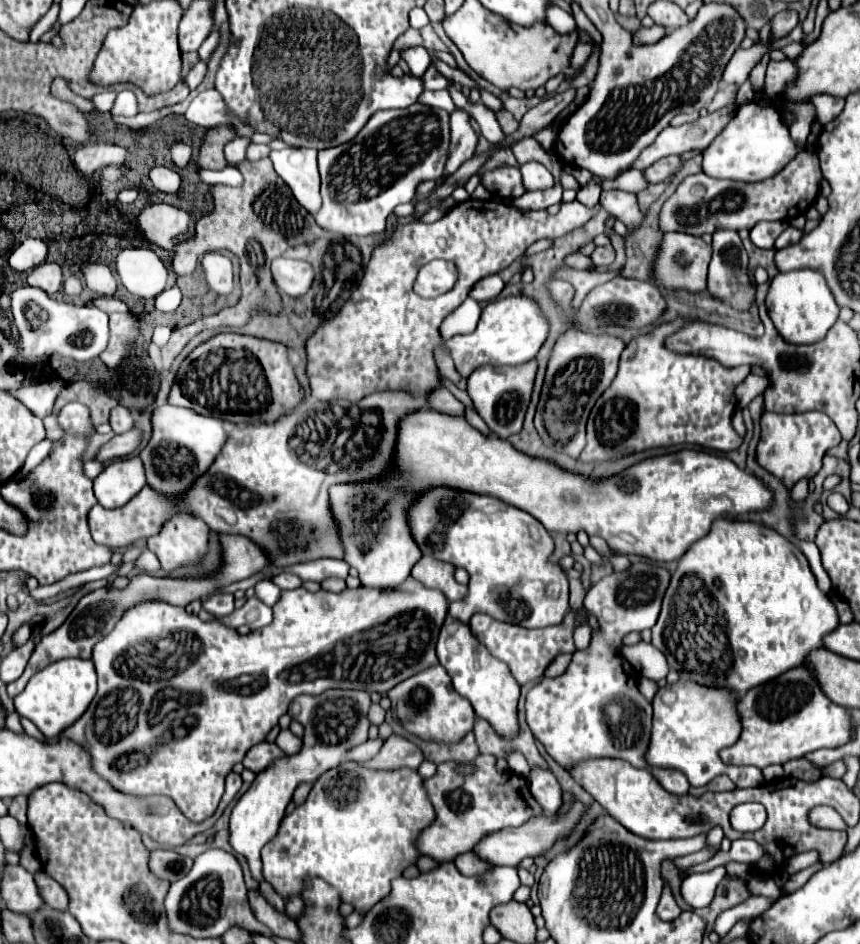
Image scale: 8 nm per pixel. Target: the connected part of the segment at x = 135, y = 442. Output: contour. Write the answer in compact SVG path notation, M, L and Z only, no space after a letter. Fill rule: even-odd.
M133 427L131 431L123 433L123 435L115 435L109 443L105 443L97 455L97 459L101 463L105 461L113 461L113 459L121 459L121 457L129 457L139 445L141 445L141 435L143 431Z

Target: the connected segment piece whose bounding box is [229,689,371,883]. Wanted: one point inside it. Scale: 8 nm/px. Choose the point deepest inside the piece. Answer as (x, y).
(335, 721)

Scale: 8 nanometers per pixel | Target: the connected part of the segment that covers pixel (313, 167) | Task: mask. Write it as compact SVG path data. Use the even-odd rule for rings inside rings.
M291 149L269 153L277 175L291 187L295 199L303 203L309 213L317 213L321 207L319 195L319 171L315 149Z

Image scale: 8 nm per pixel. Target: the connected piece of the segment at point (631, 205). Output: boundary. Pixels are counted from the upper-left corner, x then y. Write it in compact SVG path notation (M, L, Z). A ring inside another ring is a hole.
M603 191L601 193L601 207L613 215L615 219L623 221L629 231L637 231L643 223L643 213L637 205L637 195L625 191Z

